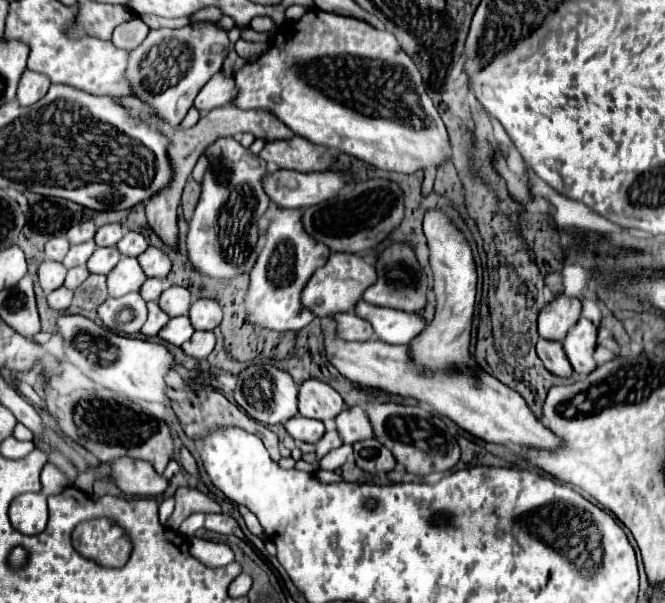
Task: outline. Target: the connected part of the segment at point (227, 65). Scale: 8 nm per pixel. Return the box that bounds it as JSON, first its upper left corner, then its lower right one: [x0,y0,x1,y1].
[222,51,246,75]

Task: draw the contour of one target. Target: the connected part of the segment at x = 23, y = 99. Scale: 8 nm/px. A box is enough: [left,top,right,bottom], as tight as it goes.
[18,69,50,107]

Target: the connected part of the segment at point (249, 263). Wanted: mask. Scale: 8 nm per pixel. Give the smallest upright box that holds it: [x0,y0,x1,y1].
[186,137,270,281]

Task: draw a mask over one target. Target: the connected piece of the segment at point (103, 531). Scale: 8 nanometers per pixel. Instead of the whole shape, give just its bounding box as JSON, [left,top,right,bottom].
[72,517,130,567]

